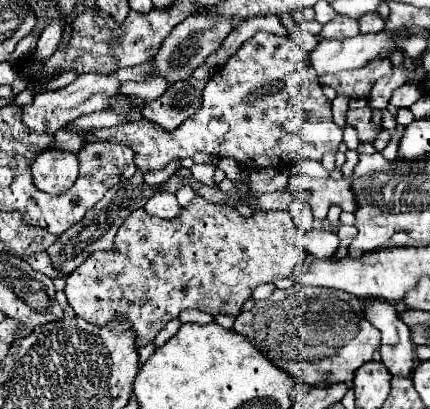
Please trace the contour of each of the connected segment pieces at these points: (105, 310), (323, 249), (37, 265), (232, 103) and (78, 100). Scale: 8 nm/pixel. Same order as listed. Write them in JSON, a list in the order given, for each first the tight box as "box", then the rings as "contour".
[{"box":[64,196,304,348],"contour":[[[196,196],[192,204],[184,208],[182,216],[174,220],[154,218],[146,210],[138,210],[124,220],[112,250],[94,252],[66,278],[64,294],[74,314],[90,324],[106,326],[116,318],[130,320],[136,334],[136,348],[140,348],[152,342],[160,328],[178,318],[186,308],[196,308],[208,314],[238,316],[242,304],[252,296],[256,286],[286,278],[304,258],[300,246],[294,244],[294,234],[296,228],[286,210],[254,212],[250,218],[244,218],[234,208],[226,204],[210,204],[200,196]]]},{"box":[296,230,340,258],"contour":[[[310,230],[296,240],[314,258],[330,258],[338,252],[340,246],[340,238],[336,236],[336,230]]]},{"box":[22,252,58,278],"contour":[[[38,252],[38,254],[32,254],[32,256],[22,256],[36,272],[42,272],[42,274],[46,274],[46,276],[50,276],[50,278],[56,278],[58,276],[58,272],[52,268],[52,264],[50,264],[50,256],[46,254],[46,252]]]},{"box":[90,32,342,174],"contour":[[[256,32],[222,68],[212,74],[202,94],[204,100],[200,110],[172,132],[164,132],[146,118],[114,128],[94,128],[90,132],[100,142],[130,146],[134,150],[134,164],[142,174],[164,170],[170,162],[178,158],[192,158],[194,152],[214,154],[218,158],[234,158],[246,168],[270,168],[280,166],[282,162],[296,164],[306,160],[322,160],[326,152],[336,152],[342,142],[342,130],[332,122],[332,104],[322,92],[314,68],[310,68],[310,58],[292,38]]]},{"box":[24,74,120,132],"contour":[[[80,74],[70,86],[60,88],[56,92],[38,92],[34,104],[24,106],[24,124],[34,130],[34,132],[56,132],[62,126],[70,124],[72,120],[84,116],[84,114],[92,114],[92,112],[100,112],[100,110],[108,110],[110,108],[110,100],[120,96],[120,80],[116,80],[112,74]]]}]

